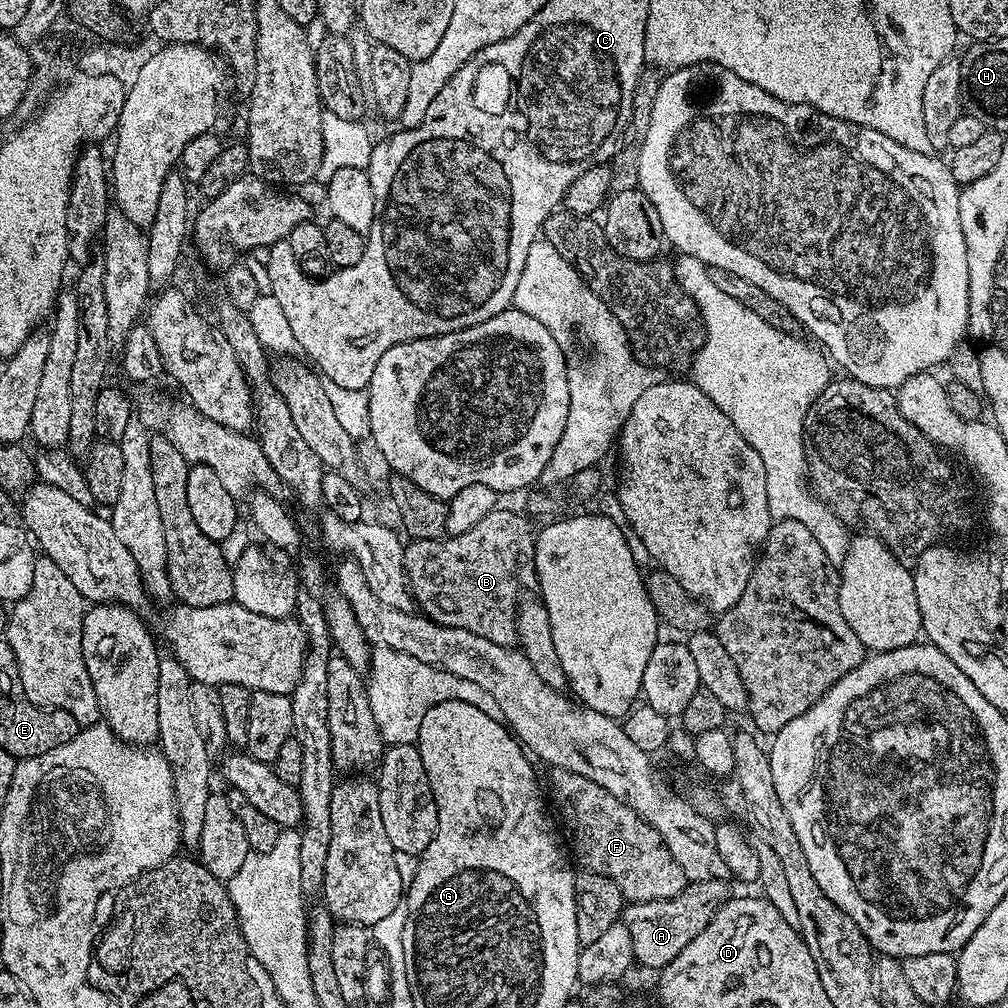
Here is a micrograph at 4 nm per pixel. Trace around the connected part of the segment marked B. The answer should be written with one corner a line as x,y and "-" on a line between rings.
498,506
490,514
486,514
486,518
482,518
482,522
474,526
474,530
466,530
466,534
445,535
438,540
412,540
404,549
404,569
408,579
408,588
416,600
417,609
436,624
470,630
470,634
478,634
478,638
490,638
490,642
498,642
498,646
513,647
516,644
516,607
519,606
522,599
520,591
523,590
524,584
530,584
530,586
536,584
536,536
534,528
532,532
528,521
530,520
527,515
519,516
518,513
511,512
504,506

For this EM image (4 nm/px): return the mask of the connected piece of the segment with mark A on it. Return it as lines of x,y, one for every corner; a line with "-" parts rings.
697,880
689,883
681,895
669,900
651,900
645,904
629,903
622,913
622,920
630,930
630,938
636,955
635,963
659,970
665,968
670,962
674,962
674,958
678,958
678,954
682,954
682,950
686,950
686,946
690,946
690,942
698,938
702,930
706,930
710,918
714,918
714,914
730,899
728,886
730,886
728,880

